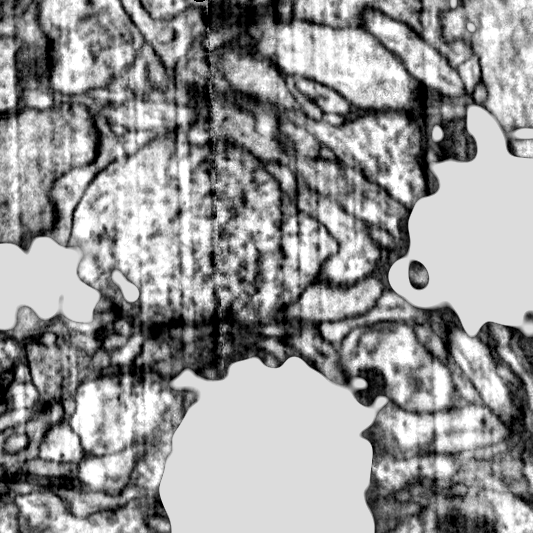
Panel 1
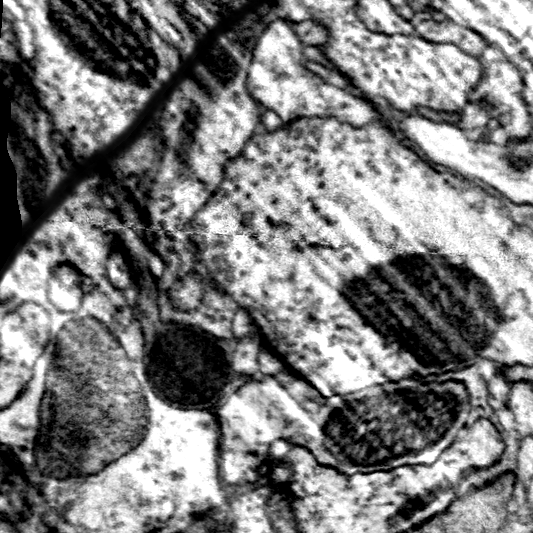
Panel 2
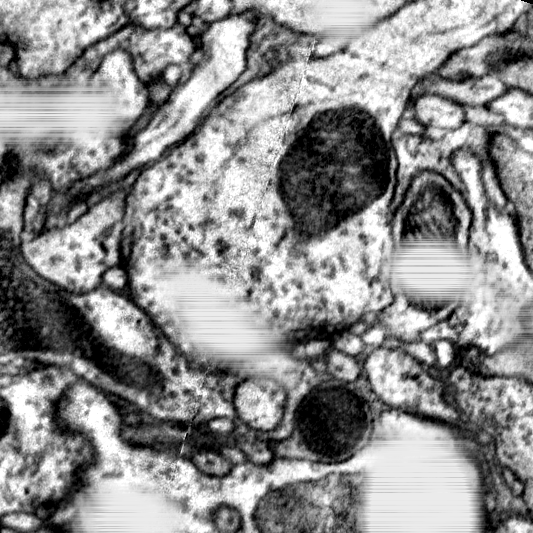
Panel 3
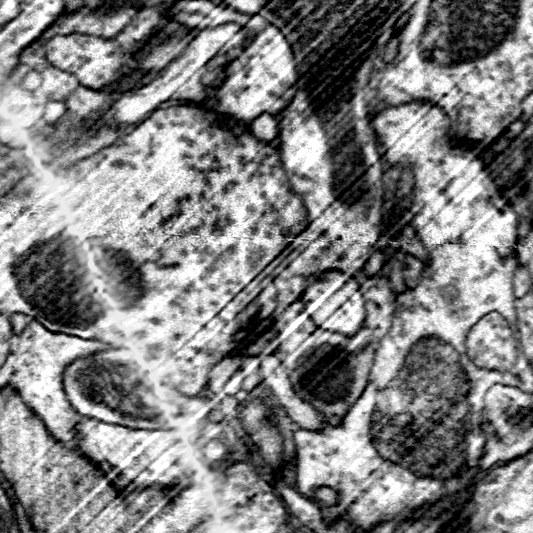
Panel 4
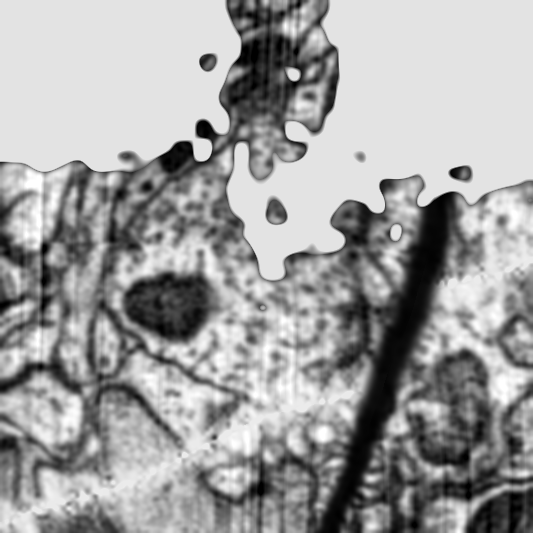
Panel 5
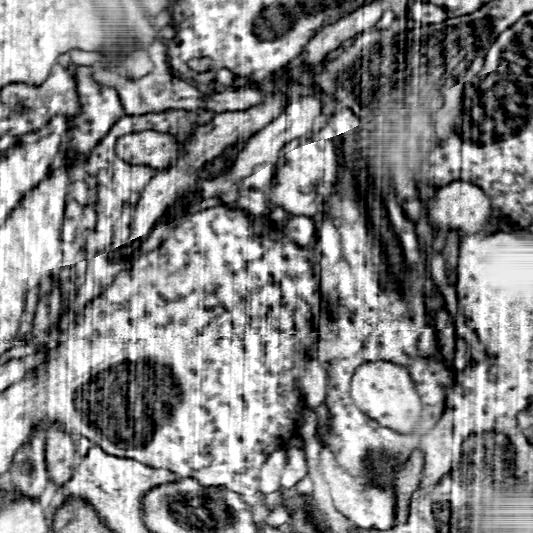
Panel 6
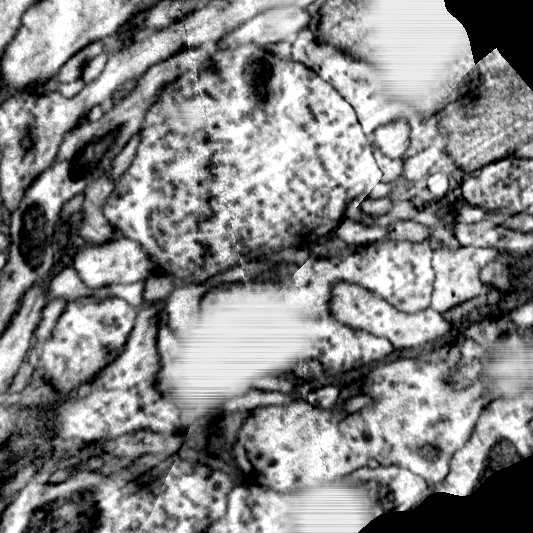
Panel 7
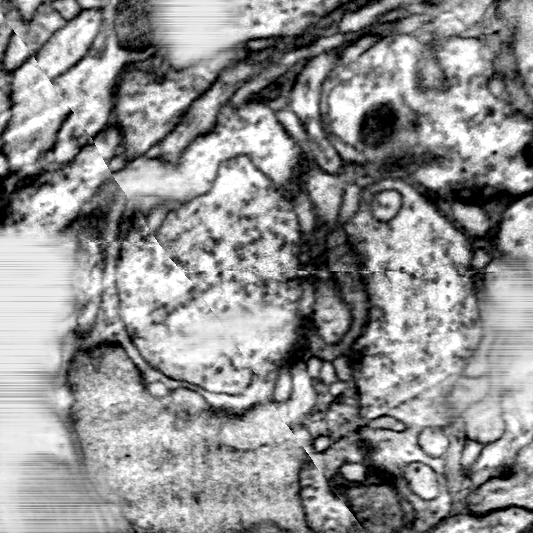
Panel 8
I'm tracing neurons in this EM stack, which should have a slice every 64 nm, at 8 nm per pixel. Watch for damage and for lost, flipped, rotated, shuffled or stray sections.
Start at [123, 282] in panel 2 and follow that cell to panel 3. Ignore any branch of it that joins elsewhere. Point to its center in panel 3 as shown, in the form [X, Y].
[208, 461]

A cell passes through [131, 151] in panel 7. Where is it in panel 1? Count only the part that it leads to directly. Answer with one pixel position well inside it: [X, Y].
[285, 178]

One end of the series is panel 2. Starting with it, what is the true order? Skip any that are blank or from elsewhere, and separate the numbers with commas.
2, 3, 4, 6, 5, 7, 1, 8

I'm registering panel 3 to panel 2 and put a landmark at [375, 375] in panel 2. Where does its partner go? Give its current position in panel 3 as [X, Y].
[378, 244]

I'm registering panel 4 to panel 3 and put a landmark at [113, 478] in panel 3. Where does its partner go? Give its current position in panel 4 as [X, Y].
[454, 188]

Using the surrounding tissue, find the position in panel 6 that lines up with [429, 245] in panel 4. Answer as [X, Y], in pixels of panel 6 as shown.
[474, 329]

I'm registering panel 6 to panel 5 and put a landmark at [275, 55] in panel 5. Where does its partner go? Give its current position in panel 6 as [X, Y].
[255, 133]

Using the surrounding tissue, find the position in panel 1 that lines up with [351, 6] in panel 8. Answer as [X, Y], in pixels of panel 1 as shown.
[487, 349]

